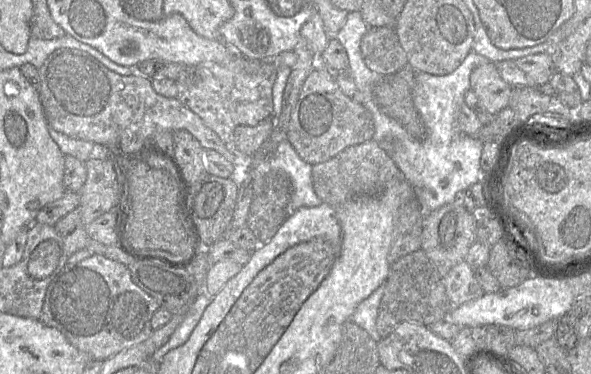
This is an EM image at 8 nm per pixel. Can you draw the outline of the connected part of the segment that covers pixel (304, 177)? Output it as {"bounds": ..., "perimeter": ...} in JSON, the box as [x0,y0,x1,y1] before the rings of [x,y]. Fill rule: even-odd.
{"bounds":[250,139,323,218],"perimeter":[[[284,139],[278,144],[275,152],[263,162],[260,162],[259,164],[253,164],[253,158],[251,158],[250,169],[253,193],[256,185],[262,187],[265,186],[268,175],[276,172],[285,172],[290,176],[294,184],[293,194],[286,211],[286,218],[302,207],[319,206],[323,202],[314,190],[312,167],[313,165],[302,160],[298,156],[292,145],[289,143],[289,141],[287,139]]]}

